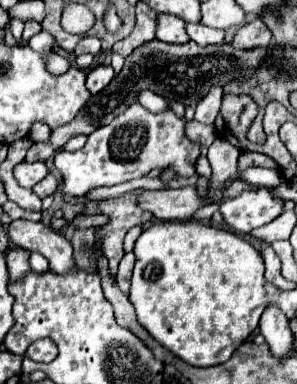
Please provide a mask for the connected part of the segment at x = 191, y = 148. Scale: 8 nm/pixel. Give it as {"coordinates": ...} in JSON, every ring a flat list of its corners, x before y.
{"coordinates":[[135,104,111,124,97,128,81,150,59,150,55,154,55,166,65,180,65,202,75,204,93,188,121,184,139,178,153,168,173,168,179,176,185,178,199,176,195,170,199,154,199,144,187,140,183,134,183,120,177,118,171,110,163,114,151,114,141,104]]}

